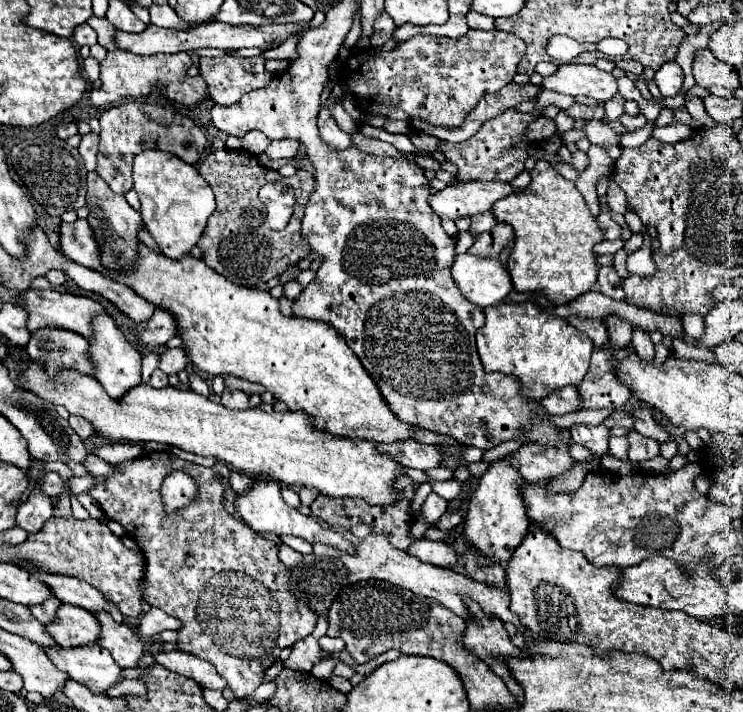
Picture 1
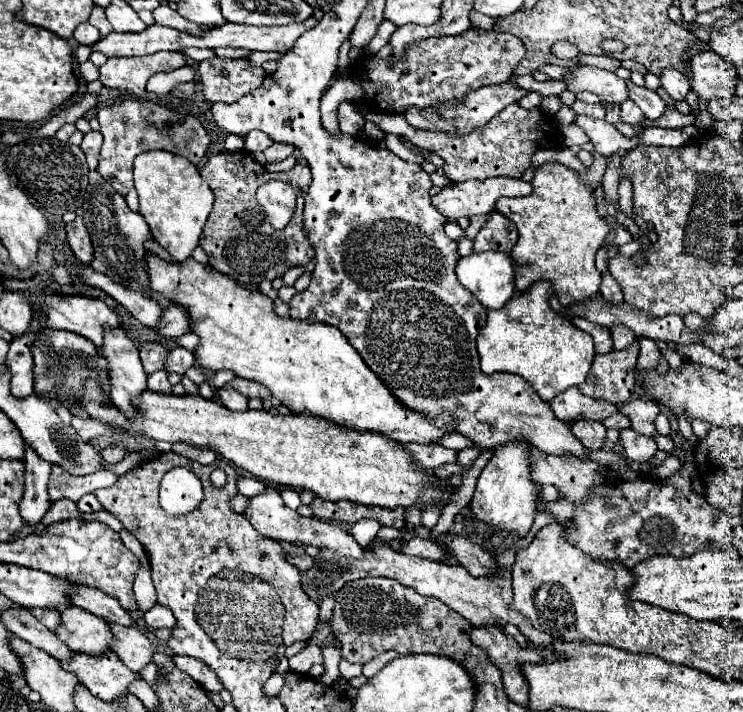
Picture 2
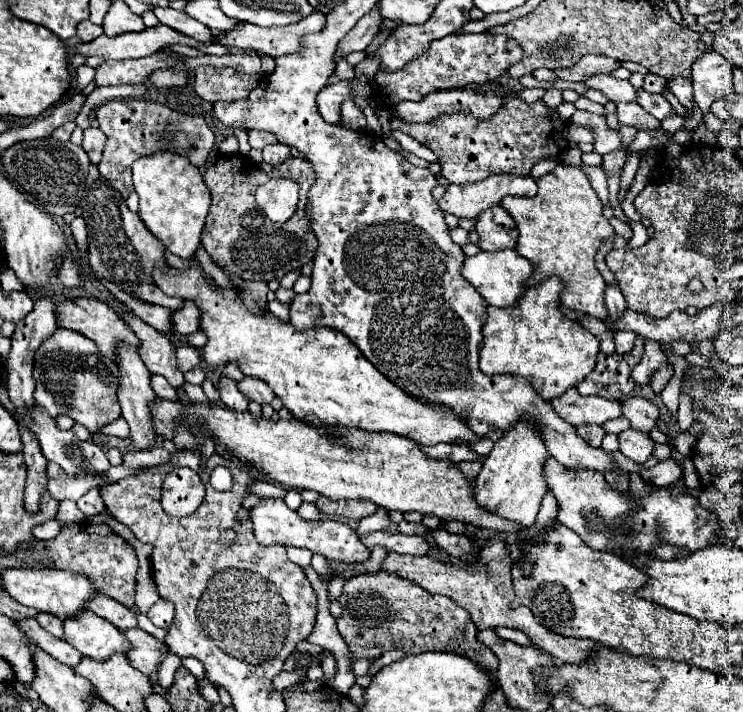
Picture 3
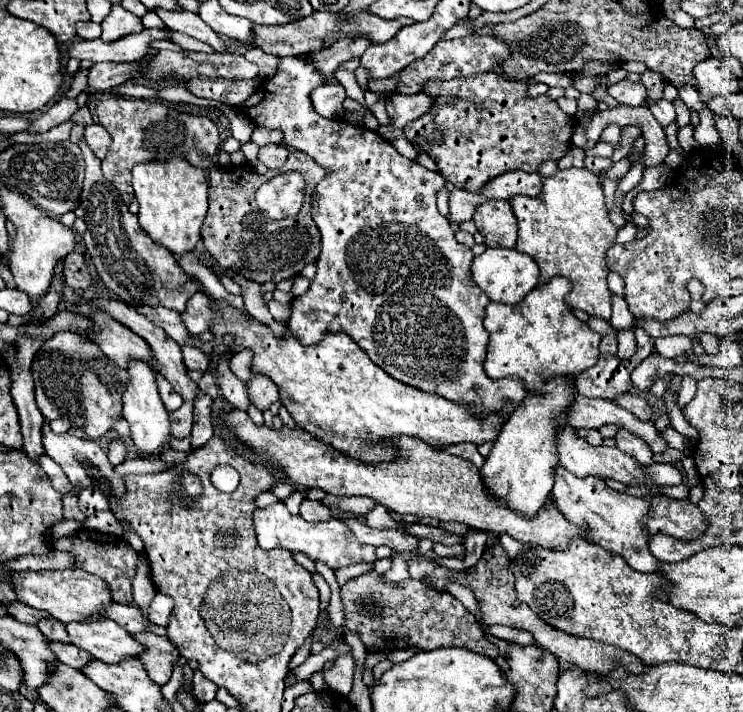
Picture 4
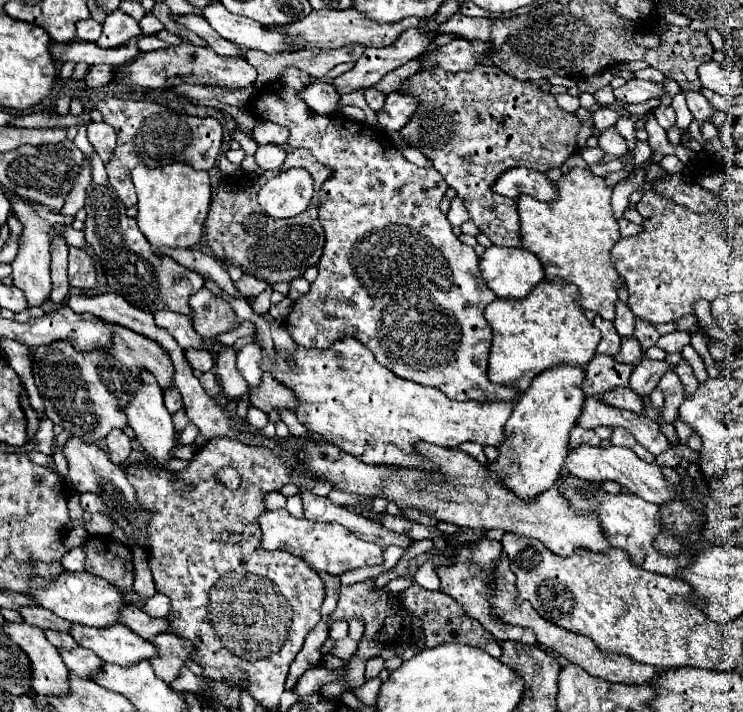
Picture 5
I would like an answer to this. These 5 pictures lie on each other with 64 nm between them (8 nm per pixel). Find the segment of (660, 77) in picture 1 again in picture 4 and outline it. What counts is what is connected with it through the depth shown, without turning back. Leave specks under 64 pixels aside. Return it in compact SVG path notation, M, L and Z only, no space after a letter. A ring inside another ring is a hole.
M684 86L684 88L678 88L678 96L682 98L682 102L692 110L692 112L700 112L704 108L704 102L700 98L700 92L692 86Z

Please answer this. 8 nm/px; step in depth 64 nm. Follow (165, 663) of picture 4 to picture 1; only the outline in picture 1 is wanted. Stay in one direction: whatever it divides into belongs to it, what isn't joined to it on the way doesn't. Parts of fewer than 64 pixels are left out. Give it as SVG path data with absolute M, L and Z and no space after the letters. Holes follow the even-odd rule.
M96 614L96 618L102 624L100 646L106 648L122 668L136 668L140 658L148 652L140 634L126 624L116 624L110 614Z

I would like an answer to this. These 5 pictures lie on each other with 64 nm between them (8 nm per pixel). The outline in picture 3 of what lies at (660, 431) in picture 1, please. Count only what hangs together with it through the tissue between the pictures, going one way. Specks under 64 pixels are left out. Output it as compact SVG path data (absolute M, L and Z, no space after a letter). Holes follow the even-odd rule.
M624 398L622 410L624 416L632 422L632 428L640 432L650 432L658 420L658 408L646 398Z

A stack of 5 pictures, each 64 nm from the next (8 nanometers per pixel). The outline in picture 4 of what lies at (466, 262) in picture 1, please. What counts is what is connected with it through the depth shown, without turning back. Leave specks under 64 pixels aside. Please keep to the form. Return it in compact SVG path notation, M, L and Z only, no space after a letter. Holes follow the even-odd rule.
M486 248L480 256L472 262L472 276L478 286L486 290L492 302L504 302L504 304L516 304L520 302L532 288L536 288L540 278L540 268L524 252L518 252L516 248Z

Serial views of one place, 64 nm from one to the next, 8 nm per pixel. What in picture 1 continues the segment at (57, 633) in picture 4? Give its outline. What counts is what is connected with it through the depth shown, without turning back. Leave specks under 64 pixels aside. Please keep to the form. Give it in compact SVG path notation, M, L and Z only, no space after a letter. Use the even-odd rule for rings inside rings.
M50 598L48 602L44 602L44 604L40 604L40 606L30 606L30 612L32 612L44 626L48 626L50 622L54 622L56 610L58 610L60 604L62 604L62 602L60 602L58 598Z

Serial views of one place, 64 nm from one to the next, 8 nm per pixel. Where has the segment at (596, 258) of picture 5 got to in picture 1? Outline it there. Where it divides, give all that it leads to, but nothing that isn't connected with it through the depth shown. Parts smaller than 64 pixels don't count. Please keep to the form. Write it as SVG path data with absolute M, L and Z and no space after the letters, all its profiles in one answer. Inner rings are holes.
M538 160L530 174L532 182L526 186L524 194L510 194L492 208L492 214L510 224L516 232L516 241L508 258L512 284L518 292L540 290L556 304L568 304L594 290L598 280L594 244L604 240L604 232L576 184L566 180L550 162Z

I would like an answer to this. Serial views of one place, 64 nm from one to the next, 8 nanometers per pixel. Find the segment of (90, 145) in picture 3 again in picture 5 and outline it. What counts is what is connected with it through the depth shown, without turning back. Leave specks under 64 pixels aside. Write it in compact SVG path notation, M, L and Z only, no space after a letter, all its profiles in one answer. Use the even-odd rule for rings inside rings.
M90 122L88 124L88 140L92 142L96 154L104 164L112 160L112 152L116 148L116 130L106 122Z

